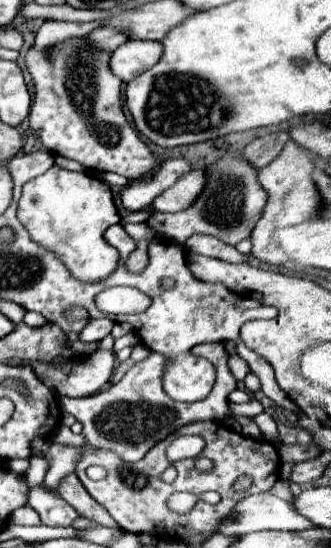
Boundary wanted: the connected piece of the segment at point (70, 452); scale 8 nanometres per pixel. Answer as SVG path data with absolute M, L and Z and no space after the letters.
M53 443L53 449L49 449L49 453L45 455L51 465L45 475L45 485L51 489L57 489L61 477L73 473L73 465L79 459L79 453L81 453L81 447L65 447L65 445Z

